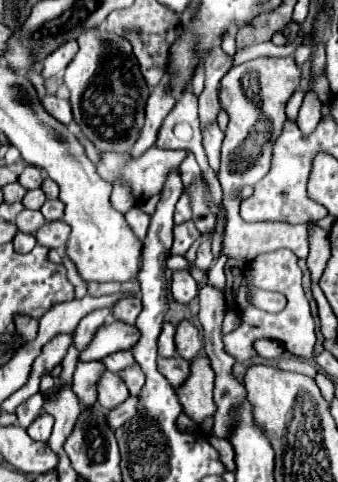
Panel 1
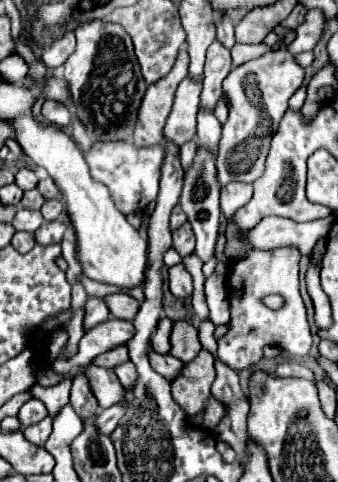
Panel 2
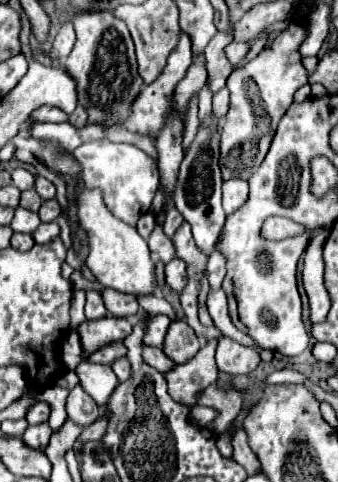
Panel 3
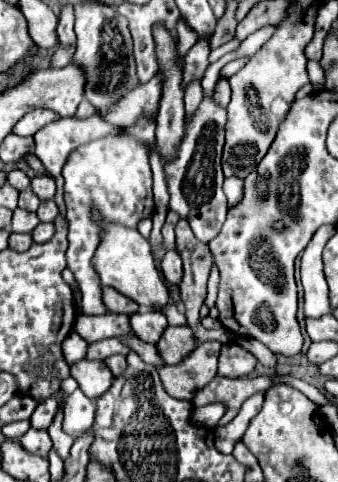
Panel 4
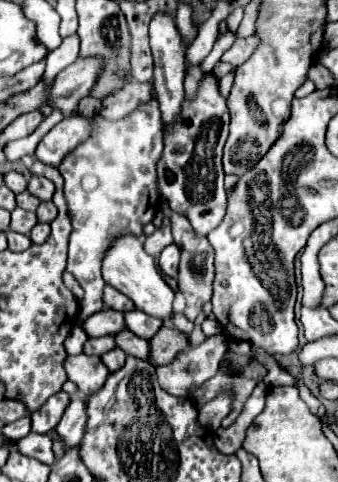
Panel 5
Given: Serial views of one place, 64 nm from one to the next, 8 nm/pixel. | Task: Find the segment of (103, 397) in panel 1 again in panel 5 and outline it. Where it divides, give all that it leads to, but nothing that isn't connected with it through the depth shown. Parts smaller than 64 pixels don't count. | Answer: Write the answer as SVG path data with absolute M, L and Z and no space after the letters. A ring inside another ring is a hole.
M86 354L68 356L64 368L68 372L68 378L78 386L78 390L84 396L98 392L110 374L100 358L86 356Z

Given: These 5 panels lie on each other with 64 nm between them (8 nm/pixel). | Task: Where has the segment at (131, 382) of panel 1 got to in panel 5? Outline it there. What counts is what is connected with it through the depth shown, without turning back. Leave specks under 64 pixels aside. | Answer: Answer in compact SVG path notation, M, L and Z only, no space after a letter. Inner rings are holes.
M116 348L116 350L112 350L112 352L106 352L106 354L102 356L102 362L108 366L110 372L120 370L120 368L124 366L124 360L126 360L126 354L124 354L120 348Z

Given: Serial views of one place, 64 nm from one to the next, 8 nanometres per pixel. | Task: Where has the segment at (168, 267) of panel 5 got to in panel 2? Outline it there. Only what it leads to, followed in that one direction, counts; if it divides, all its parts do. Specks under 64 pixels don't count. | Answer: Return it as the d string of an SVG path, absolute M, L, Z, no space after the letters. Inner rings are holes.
M176 264L168 270L168 284L170 284L170 292L178 298L184 300L188 296L192 296L192 276L188 274L188 270L184 268L184 264Z

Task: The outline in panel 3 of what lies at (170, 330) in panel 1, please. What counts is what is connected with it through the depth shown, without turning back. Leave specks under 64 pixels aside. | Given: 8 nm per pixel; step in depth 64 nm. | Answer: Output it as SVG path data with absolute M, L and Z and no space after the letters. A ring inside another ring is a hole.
M158 314L152 320L148 320L148 336L144 336L144 344L162 348L164 346L164 336L168 332L168 326L170 326L170 318L164 316L164 314Z

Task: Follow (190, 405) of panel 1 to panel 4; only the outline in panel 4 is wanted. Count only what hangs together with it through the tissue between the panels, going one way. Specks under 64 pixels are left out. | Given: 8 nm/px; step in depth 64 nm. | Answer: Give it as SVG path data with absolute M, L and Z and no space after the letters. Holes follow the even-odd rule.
M206 341L180 364L162 366L158 372L166 392L172 398L192 402L196 390L204 388L216 376L220 346L222 344L218 341Z

